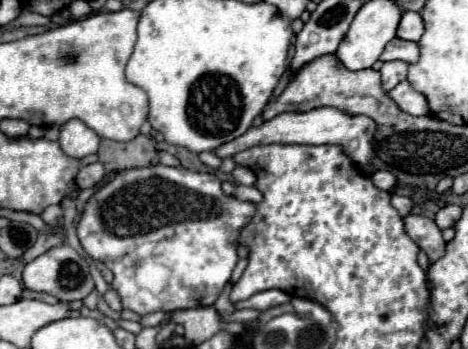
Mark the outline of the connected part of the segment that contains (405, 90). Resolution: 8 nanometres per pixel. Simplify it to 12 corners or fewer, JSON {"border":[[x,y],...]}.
{"border":[[407,80],[389,96],[413,116],[429,114],[427,98],[415,92]]}

